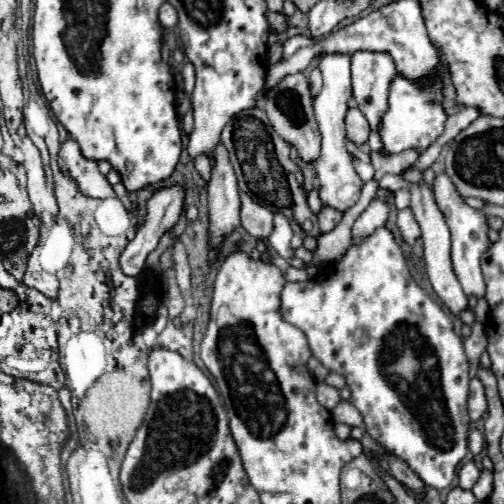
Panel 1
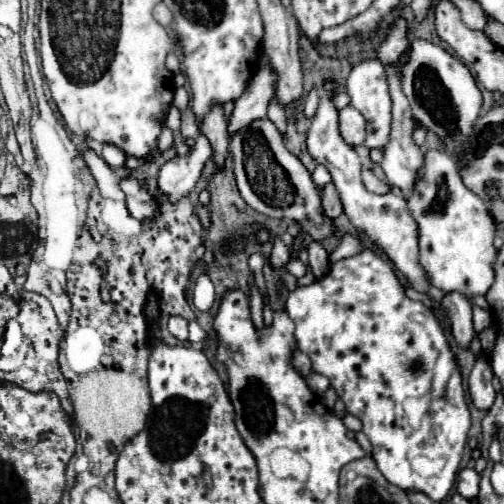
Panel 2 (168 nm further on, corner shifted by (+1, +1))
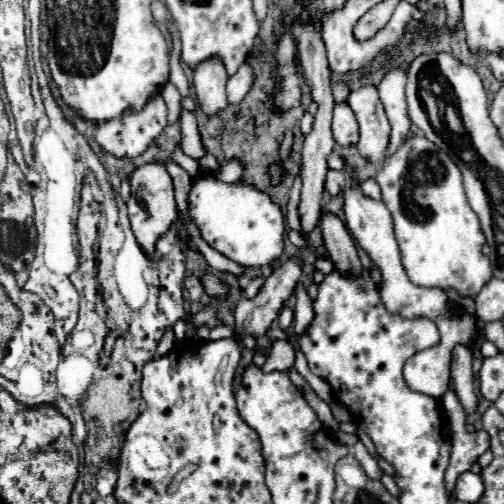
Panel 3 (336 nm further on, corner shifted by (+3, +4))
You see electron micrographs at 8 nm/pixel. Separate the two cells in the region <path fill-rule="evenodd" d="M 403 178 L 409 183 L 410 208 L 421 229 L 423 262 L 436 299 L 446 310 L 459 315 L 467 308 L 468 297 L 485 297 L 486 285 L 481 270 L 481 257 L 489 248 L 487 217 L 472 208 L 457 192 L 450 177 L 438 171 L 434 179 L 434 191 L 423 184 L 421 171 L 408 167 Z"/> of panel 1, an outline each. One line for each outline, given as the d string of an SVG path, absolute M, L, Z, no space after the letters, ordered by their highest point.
M408 167L403 173L403 178L409 183L409 195L411 195L410 208L418 225L421 229L423 240L423 262L430 279L430 285L435 292L436 299L440 301L446 310L454 315L459 315L467 308L468 297L457 280L456 273L453 271L451 260L451 233L449 232L446 219L440 208L436 205L434 193L427 185L423 184L421 171L414 167Z
M438 171L434 179L434 196L436 205L444 214L446 225L451 233L451 260L453 271L456 273L457 280L464 289L467 297L474 296L477 299L485 297L486 285L481 270L481 257L483 252L489 248L491 241L488 238L487 217L477 208L472 208L464 201L463 197L457 192L450 177L443 171Z

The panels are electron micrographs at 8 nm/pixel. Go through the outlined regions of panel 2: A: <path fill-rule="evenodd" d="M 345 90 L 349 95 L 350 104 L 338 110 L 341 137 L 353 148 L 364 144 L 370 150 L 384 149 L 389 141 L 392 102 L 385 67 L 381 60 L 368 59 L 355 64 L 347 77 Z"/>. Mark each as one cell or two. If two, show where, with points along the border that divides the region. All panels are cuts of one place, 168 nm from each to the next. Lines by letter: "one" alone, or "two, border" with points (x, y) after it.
A: two, border (349, 104), (364, 119), (364, 143)

